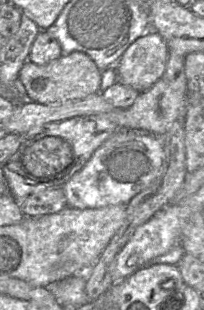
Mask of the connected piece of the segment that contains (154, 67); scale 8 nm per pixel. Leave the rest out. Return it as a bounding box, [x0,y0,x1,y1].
[117,33,168,93]

